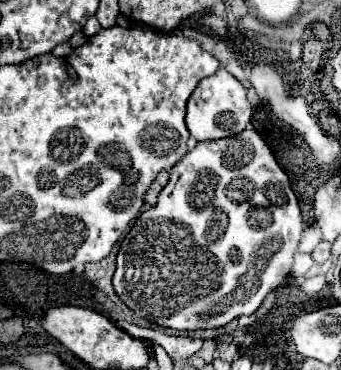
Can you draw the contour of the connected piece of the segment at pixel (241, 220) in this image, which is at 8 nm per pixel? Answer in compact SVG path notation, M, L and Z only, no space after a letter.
M247 128L247 130L243 130L235 136L229 136L229 138L219 138L219 140L213 140L213 142L197 142L197 146L191 152L187 152L185 158L181 158L173 166L171 182L159 194L157 204L139 216L139 220L131 228L129 236L121 242L119 254L117 254L117 270L115 270L115 276L113 276L113 286L115 286L115 292L119 294L119 298L137 316L147 318L153 324L159 324L159 326L165 326L165 328L175 328L175 330L219 328L219 326L225 326L227 322L231 322L233 318L239 318L243 314L253 314L261 306L263 298L271 290L281 286L281 282L287 278L287 274L291 270L293 256L297 252L301 234L303 234L303 216L301 216L299 200L297 200L297 196L291 188L289 176L279 166L273 150L267 146L263 136L255 128Z

